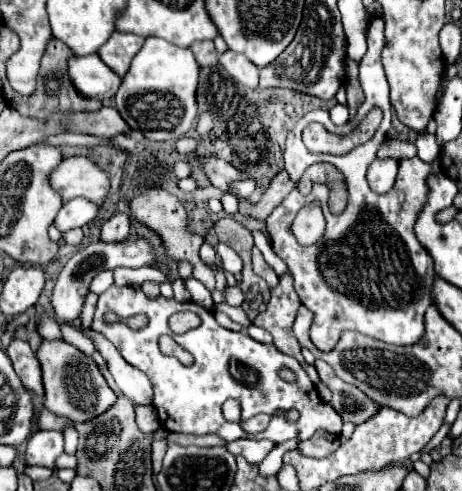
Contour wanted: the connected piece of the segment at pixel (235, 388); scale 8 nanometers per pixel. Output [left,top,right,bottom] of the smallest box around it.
[94,285,342,443]

